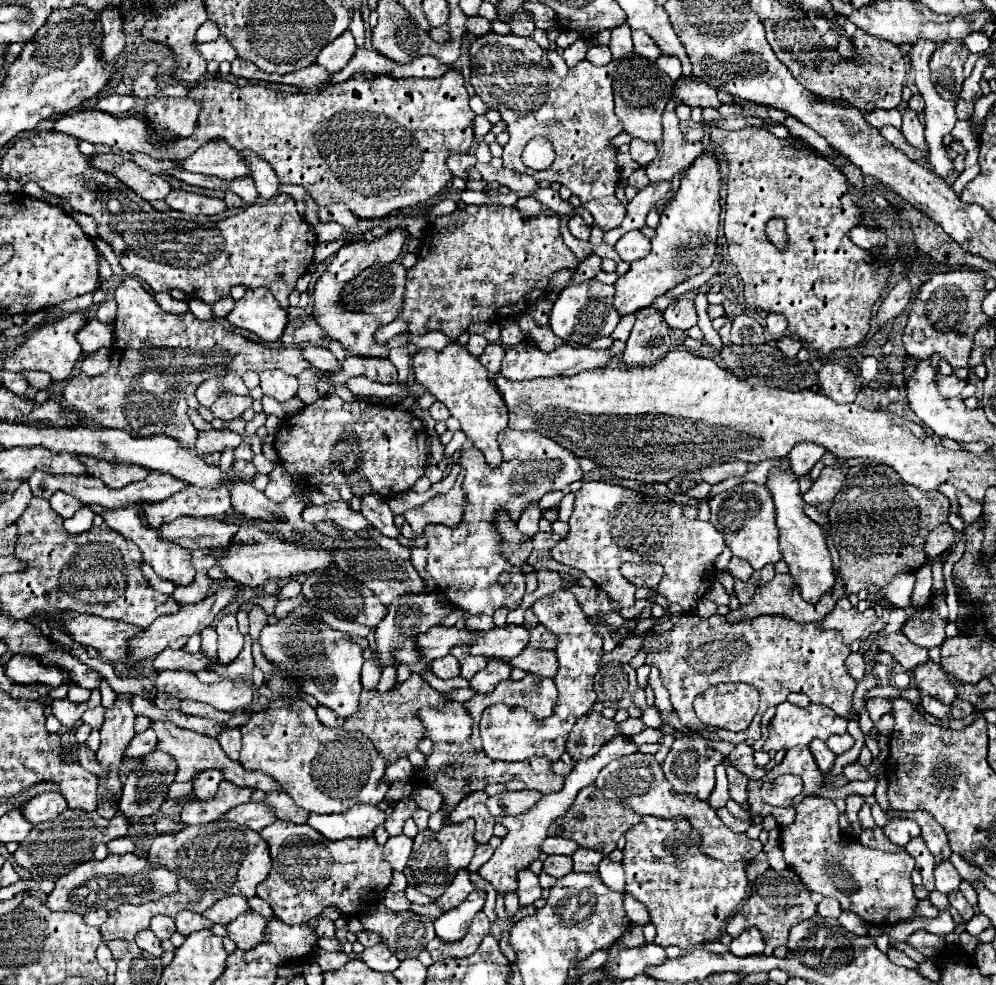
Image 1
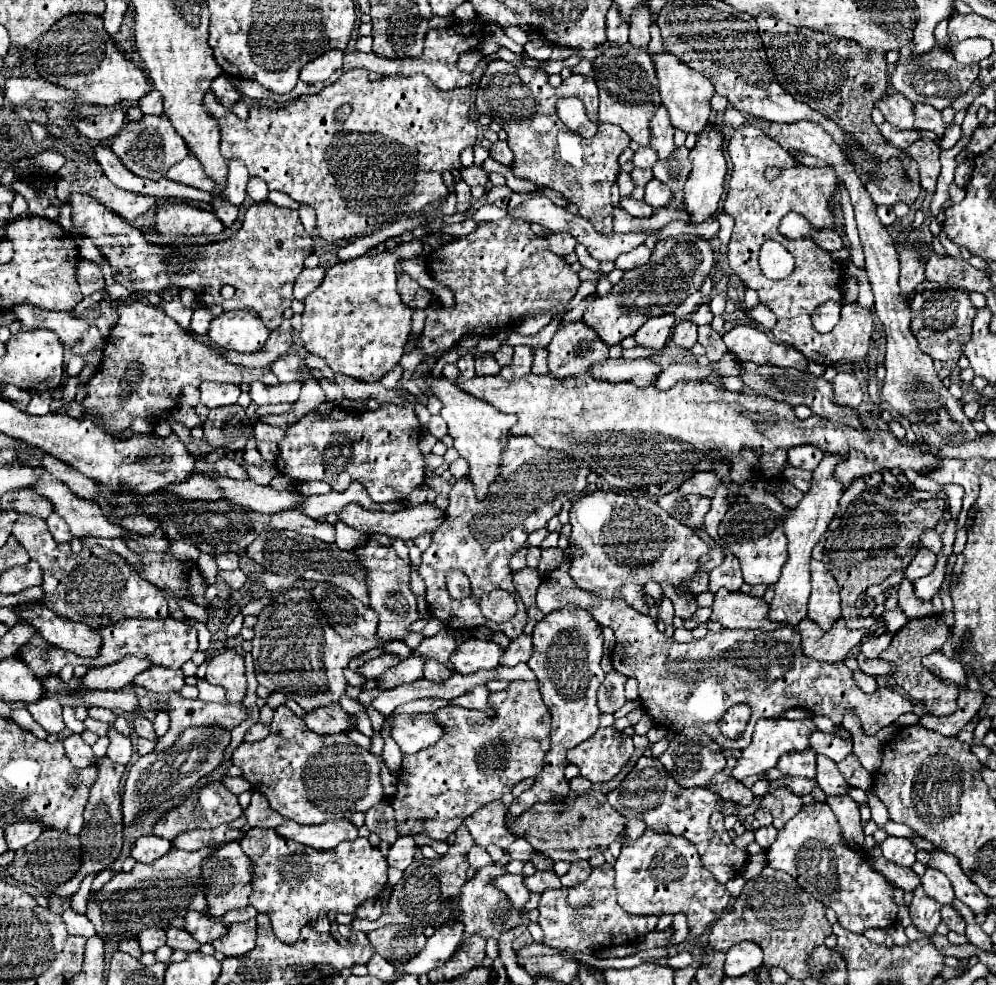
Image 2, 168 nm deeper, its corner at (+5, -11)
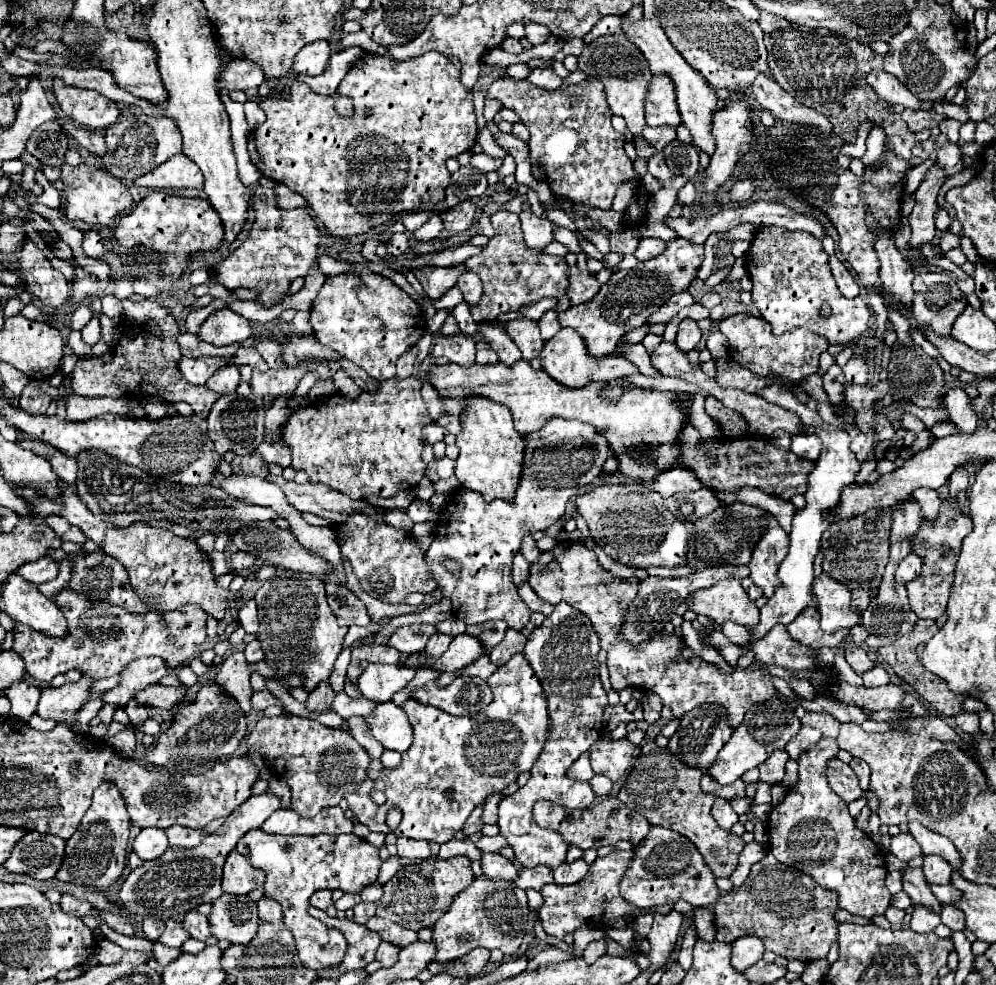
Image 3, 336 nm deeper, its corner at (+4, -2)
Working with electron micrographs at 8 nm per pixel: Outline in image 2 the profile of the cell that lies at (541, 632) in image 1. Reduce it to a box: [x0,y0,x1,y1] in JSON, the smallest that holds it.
[502,635,534,667]

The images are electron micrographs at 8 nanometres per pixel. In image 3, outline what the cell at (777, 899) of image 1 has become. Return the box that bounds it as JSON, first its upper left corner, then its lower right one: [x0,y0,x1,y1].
[715,854,839,960]

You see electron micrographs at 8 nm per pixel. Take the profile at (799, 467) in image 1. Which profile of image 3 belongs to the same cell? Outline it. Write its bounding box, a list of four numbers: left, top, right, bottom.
[791,434,821,462]

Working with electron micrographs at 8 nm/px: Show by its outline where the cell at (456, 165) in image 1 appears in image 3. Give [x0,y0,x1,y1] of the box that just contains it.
[441,200,477,232]

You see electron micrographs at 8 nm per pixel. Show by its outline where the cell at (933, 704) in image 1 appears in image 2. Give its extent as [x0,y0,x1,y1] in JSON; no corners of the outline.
[536,559,914,751]

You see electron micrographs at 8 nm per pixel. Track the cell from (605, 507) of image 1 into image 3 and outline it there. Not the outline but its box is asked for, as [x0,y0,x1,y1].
[575,484,693,566]

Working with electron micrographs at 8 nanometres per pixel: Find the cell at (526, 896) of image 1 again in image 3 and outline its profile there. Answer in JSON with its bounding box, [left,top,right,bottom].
[481,852,517,882]

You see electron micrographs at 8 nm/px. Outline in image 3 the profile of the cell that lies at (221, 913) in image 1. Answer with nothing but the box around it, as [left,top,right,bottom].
[183,910,211,940]

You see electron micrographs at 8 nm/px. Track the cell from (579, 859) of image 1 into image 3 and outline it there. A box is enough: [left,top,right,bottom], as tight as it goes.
[553,858,589,884]

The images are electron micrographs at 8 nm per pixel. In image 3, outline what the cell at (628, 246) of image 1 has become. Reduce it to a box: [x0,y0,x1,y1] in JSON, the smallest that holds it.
[635,238,667,260]

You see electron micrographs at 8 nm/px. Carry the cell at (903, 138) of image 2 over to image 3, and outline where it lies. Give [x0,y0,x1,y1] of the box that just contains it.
[903,110,943,132]

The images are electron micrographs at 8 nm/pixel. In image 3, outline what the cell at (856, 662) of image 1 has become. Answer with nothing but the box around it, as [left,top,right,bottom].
[863,664,889,688]

